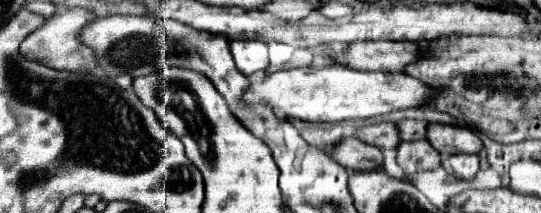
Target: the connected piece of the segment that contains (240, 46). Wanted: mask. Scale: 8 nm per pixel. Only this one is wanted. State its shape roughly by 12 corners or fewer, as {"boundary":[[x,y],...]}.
{"boundary":[[229,41],[243,75],[267,69],[267,45],[261,41]]}

